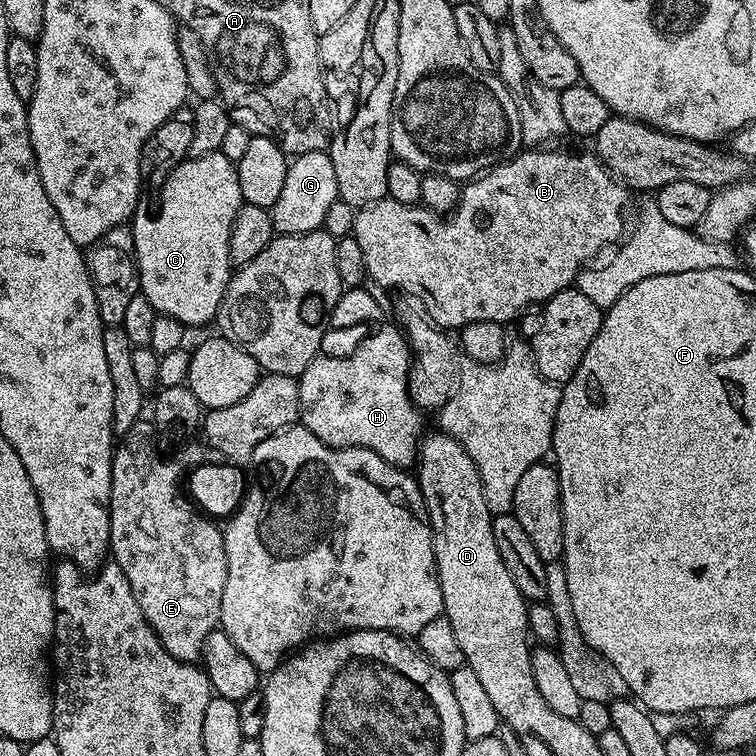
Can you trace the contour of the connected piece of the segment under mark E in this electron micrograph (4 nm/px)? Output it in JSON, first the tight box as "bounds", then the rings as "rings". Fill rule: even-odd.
{"bounds":[110,430,228,662],"rings":[[[133,430],[123,437],[124,440],[115,445],[112,454],[112,489],[110,490],[110,556],[111,559],[126,574],[126,582],[130,582],[130,590],[134,590],[134,598],[138,598],[138,606],[142,606],[142,614],[146,622],[154,630],[156,637],[166,646],[166,650],[176,660],[187,660],[196,662],[203,657],[204,643],[210,633],[217,631],[220,622],[220,611],[222,610],[222,590],[226,590],[226,574],[228,563],[226,562],[226,546],[224,545],[224,534],[215,519],[209,518],[203,511],[194,507],[193,501],[183,492],[180,493],[180,464],[176,460],[167,460],[164,456],[156,453],[152,440],[141,430]]]}

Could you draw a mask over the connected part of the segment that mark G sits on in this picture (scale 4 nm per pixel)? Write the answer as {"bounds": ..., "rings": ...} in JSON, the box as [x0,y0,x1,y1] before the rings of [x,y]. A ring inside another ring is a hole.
{"bounds":[270,151,338,236],"rings":[[[304,151],[308,152],[289,163],[282,194],[270,209],[274,230],[282,236],[321,231],[324,219],[332,215],[332,208],[338,203],[338,178],[334,178],[334,162],[328,157],[327,151]]]}

